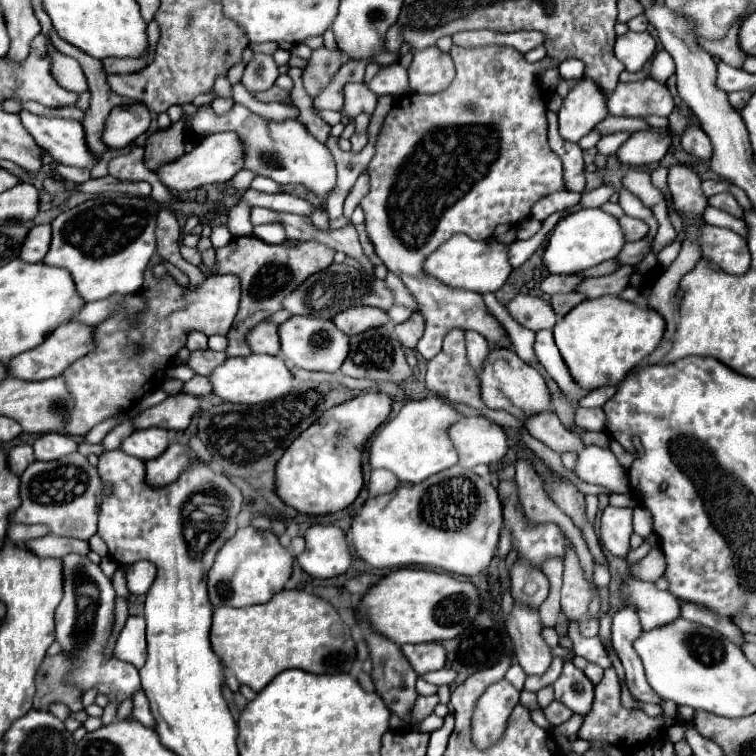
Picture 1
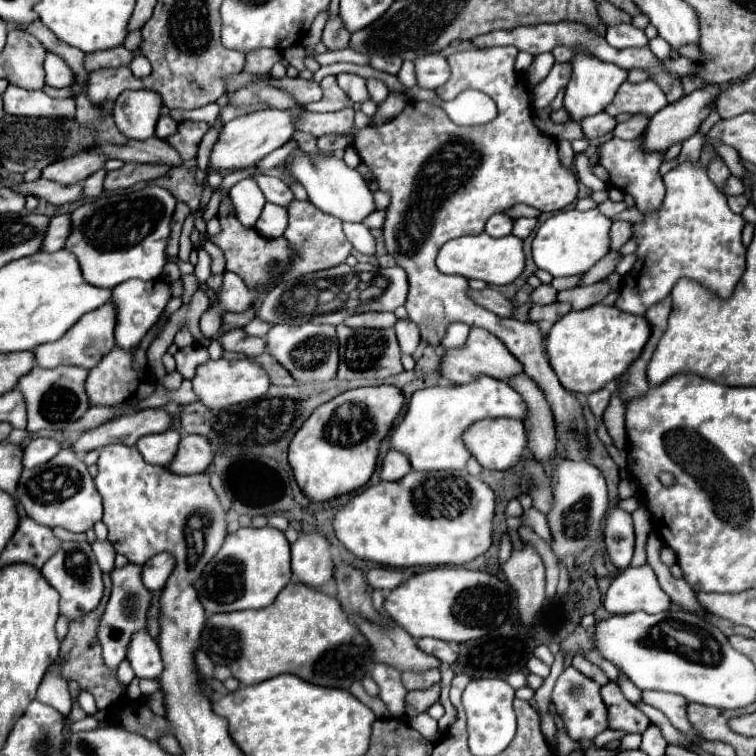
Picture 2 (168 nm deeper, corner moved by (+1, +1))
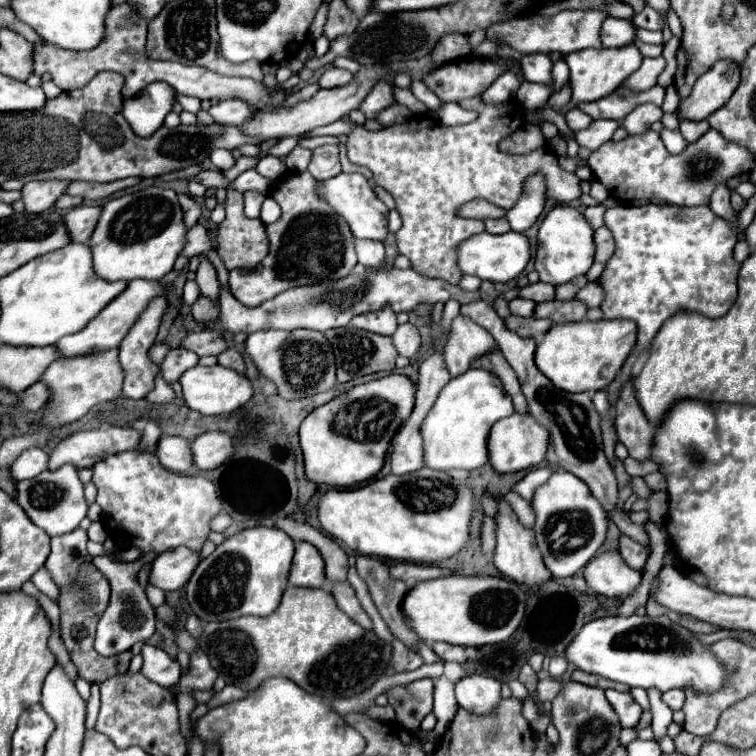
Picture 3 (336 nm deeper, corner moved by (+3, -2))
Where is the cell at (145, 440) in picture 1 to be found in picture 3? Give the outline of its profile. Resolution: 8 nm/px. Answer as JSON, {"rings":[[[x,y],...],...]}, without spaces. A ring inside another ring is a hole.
{"rings":[[[163,436],[157,446],[157,458],[163,468],[177,474],[189,474],[193,470],[193,456],[189,442],[179,436]]]}

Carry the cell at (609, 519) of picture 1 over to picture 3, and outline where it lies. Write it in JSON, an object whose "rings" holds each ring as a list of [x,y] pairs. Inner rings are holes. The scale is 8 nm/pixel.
{"rings":[[[621,536],[621,540],[619,540],[619,554],[623,556],[623,560],[633,570],[639,570],[641,572],[643,566],[645,566],[645,562],[647,562],[649,550],[643,544],[639,544],[639,542],[635,542],[635,540],[627,538],[627,536]]]}

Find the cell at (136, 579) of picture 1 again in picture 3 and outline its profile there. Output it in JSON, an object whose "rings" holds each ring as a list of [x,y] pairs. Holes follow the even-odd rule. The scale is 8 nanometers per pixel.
{"rings":[[[179,546],[175,550],[167,550],[159,554],[157,560],[153,562],[151,584],[165,592],[179,590],[187,584],[199,562],[201,562],[201,554],[191,552],[189,548]]]}

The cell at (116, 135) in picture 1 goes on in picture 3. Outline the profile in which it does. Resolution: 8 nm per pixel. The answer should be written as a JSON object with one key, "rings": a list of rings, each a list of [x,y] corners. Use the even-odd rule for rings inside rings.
{"rings":[[[151,82],[137,96],[123,100],[123,116],[137,136],[151,136],[173,110],[175,90],[163,82]]]}

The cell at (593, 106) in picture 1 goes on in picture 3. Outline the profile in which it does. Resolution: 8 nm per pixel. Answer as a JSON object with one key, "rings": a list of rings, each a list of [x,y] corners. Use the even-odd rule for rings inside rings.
{"rings":[[[627,44],[625,48],[597,48],[597,50],[587,48],[587,50],[577,50],[577,52],[567,54],[565,62],[571,70],[569,82],[573,88],[573,98],[569,106],[575,108],[579,102],[593,102],[611,94],[623,84],[623,80],[629,78],[629,74],[633,74],[639,68],[641,60],[643,56],[635,44]]]}

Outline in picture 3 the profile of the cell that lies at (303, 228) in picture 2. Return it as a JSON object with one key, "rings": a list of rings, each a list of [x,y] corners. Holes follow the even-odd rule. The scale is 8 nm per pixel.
{"rings":[[[287,172],[271,192],[271,198],[281,206],[281,218],[267,226],[269,254],[255,270],[235,268],[229,272],[231,294],[245,306],[259,306],[263,300],[275,298],[279,292],[339,280],[351,274],[357,264],[355,238],[345,220],[319,196],[319,180],[305,172]]]}

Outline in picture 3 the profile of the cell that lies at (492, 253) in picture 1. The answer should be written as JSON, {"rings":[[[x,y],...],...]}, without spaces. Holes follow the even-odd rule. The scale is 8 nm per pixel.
{"rings":[[[481,232],[481,234],[475,234],[471,236],[469,240],[465,240],[459,250],[459,268],[461,272],[465,274],[473,274],[473,276],[479,276],[481,280],[491,280],[491,282],[509,282],[513,278],[517,278],[529,258],[531,258],[531,246],[529,246],[529,240],[525,234],[519,234],[519,232],[507,232],[507,234],[489,234],[489,232]]]}

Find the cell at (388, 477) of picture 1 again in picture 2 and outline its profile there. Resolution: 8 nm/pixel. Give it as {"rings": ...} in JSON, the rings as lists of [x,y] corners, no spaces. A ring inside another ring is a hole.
{"rings":[[[391,451],[385,455],[383,459],[383,467],[381,467],[381,481],[399,481],[401,477],[405,477],[411,471],[411,465],[407,461],[407,457],[403,453]]]}

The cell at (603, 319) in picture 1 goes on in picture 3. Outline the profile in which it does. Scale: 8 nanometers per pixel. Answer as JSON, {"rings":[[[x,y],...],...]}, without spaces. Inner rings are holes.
{"rings":[[[631,320],[571,322],[553,326],[535,350],[537,368],[561,390],[587,392],[607,388],[619,374],[623,362],[637,342],[637,324]]]}

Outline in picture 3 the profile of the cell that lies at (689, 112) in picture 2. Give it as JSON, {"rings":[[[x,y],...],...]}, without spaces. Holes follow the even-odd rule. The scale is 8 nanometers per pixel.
{"rings":[[[719,60],[719,64],[713,64],[713,68],[695,82],[691,96],[679,106],[681,114],[689,120],[709,118],[739,86],[739,72],[741,68],[731,60]]]}

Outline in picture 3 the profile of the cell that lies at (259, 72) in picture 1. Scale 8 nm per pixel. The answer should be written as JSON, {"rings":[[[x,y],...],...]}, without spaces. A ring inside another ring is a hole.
{"rings":[[[229,98],[229,100],[221,100],[219,104],[209,108],[209,114],[213,116],[213,120],[217,124],[243,124],[243,120],[247,120],[253,110],[239,98]]]}

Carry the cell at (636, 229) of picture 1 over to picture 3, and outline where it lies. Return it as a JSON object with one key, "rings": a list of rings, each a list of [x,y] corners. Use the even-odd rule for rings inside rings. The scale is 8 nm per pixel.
{"rings":[[[597,228],[593,232],[593,242],[595,242],[595,262],[607,262],[615,250],[611,232],[607,228]]]}

